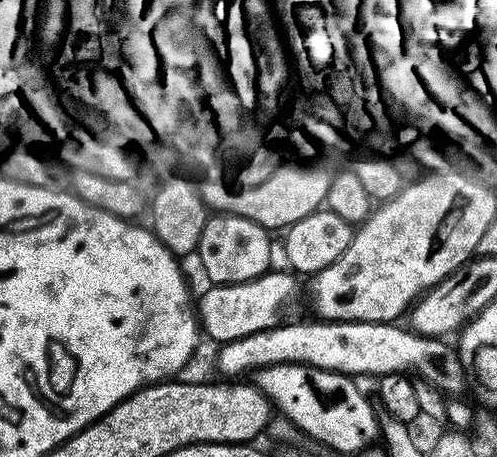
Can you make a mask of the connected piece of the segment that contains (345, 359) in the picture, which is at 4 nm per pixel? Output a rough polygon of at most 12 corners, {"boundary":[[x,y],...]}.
{"boundary":[[281,322],[223,344],[216,371],[302,363],[349,377],[412,363],[390,323]]}

